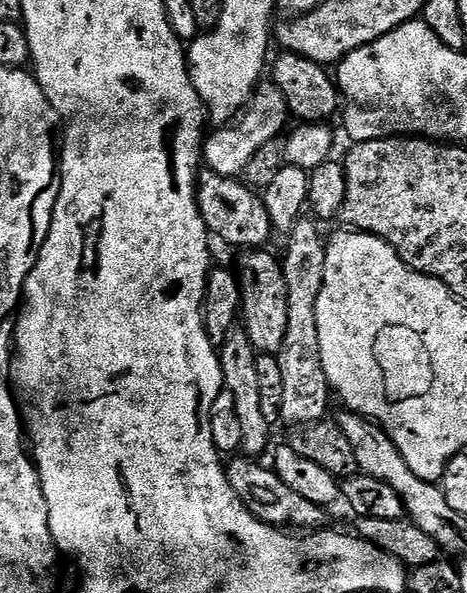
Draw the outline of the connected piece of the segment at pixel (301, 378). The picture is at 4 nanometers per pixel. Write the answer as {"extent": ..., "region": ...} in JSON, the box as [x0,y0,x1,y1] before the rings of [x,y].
{"extent":[278,217,332,425],"region":[[[303,217],[285,236],[286,252],[281,252],[280,262],[288,289],[288,333],[284,333],[284,345],[278,350],[280,374],[284,380],[284,401],[281,422],[305,425],[321,423],[327,418],[332,392],[326,379],[324,365],[320,361],[320,329],[316,329],[316,297],[324,285],[324,261],[327,236],[322,236],[319,224],[313,218]]]}

